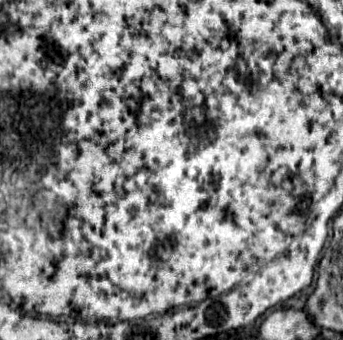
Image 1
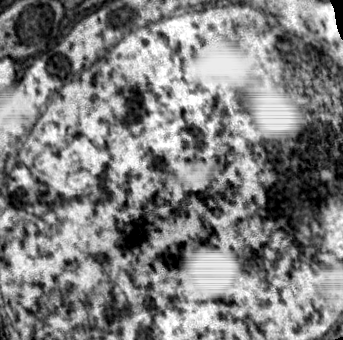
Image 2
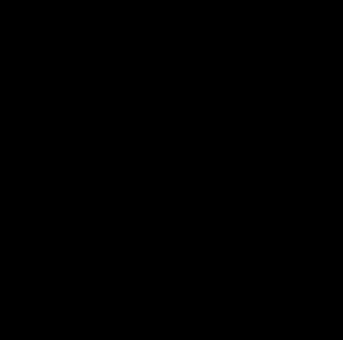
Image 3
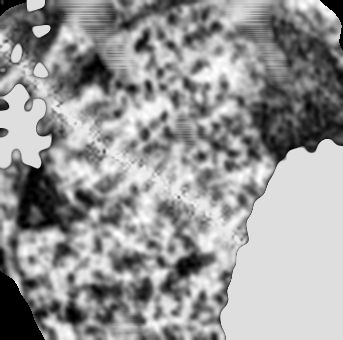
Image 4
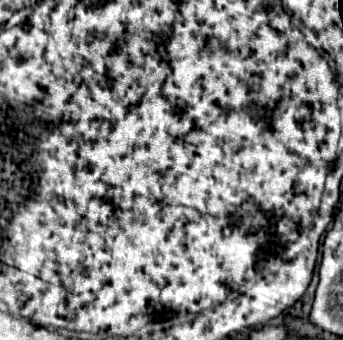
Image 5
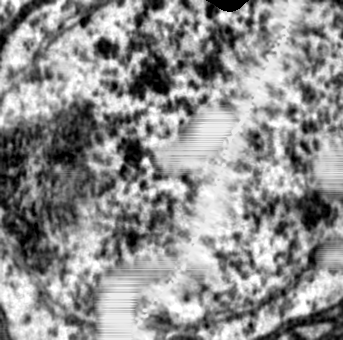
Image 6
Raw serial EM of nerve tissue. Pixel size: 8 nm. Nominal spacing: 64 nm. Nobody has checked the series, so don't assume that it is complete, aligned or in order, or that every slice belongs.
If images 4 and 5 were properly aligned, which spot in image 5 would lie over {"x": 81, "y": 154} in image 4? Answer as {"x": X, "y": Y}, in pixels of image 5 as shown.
{"x": 219, "y": 256}

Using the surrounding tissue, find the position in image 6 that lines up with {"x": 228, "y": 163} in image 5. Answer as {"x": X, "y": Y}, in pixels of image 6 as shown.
{"x": 287, "y": 154}

